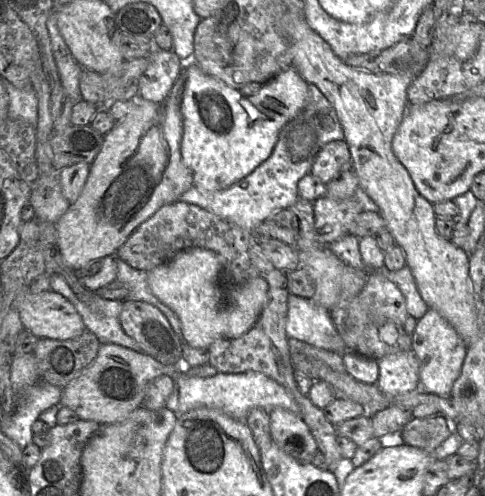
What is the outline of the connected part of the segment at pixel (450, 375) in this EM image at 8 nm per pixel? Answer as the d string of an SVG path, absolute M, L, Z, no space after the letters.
M429 308L426 314L417 320L411 336L412 350L419 362L420 389L440 396L449 396L454 382L459 377L466 356L467 345L456 330L436 310Z

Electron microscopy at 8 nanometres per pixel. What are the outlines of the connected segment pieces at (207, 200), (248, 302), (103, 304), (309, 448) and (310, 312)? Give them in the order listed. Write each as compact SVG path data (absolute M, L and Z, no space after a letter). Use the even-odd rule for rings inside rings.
M308 83L308 91L306 104L280 129L270 156L253 172L223 190L206 191L193 185L178 201L199 206L248 232L275 212L295 203L299 198L298 181L310 173L321 148L328 142L344 139L334 107L315 84Z
M194 247L180 251L168 262L147 272L148 285L153 295L169 307L181 323L182 339L192 348L207 349L218 339L243 336L256 323L267 299L268 284L261 277L253 277L231 290L229 303L224 305L219 287L222 270L221 258L215 252Z
M59 274L51 275L50 289L64 296L75 307L86 329L91 331L101 344L115 344L143 353L140 345L122 329L120 313L123 301L103 299L96 295L86 305Z
M276 407L269 411L272 441L301 464L311 463L318 451L316 441L300 414Z
M290 293L287 307L286 335L288 338L342 355L348 351L331 320L329 310L312 299Z

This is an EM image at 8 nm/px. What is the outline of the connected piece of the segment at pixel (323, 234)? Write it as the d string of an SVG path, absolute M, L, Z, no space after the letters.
M325 195L313 201L314 227L317 240L328 245L348 234L348 228L363 210L354 198L335 200Z

